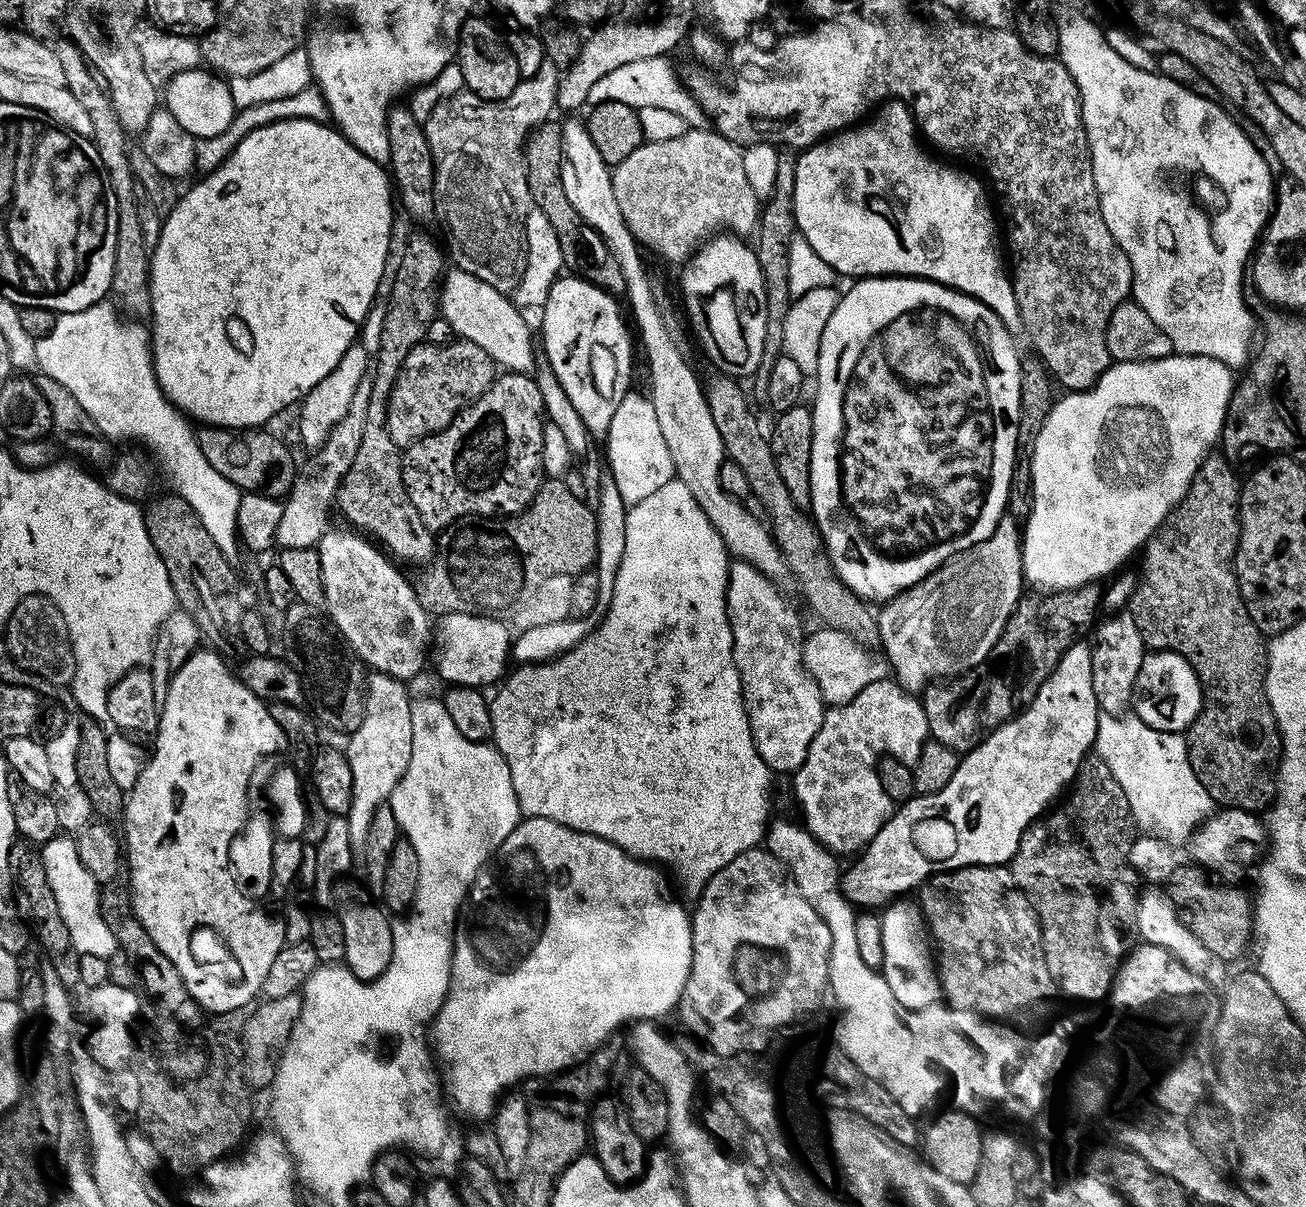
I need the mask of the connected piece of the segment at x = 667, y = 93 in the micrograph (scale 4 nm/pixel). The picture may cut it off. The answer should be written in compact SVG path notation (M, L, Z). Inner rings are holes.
M665 56L642 59L637 62L628 62L610 71L587 92L586 102L589 105L600 104L604 101L616 101L639 112L647 107L661 107L662 110L673 111L689 127L703 127L706 122L706 115L693 94L684 87L683 81L676 76L670 60Z

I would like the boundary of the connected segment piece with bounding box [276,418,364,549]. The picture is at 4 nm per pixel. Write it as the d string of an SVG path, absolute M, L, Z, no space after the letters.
M345 418L339 424L334 425L326 438L324 445L315 449L312 465L308 468L308 484L296 484L288 492L288 500L283 501L282 520L278 524L276 540L284 540L280 546L285 548L316 548L324 533L329 531L328 514L336 504L336 494L340 491L340 484L346 478L350 465L358 454L358 445L362 442L362 430L364 429L363 419Z

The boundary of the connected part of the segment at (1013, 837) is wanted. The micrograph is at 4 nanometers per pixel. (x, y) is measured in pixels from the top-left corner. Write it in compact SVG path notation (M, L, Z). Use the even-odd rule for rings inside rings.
M1084 642L1071 644L1023 712L993 727L992 733L989 736L987 733L961 759L954 778L950 778L942 790L925 796L917 794L893 811L882 830L878 830L878 834L874 834L871 842L853 859L857 860L852 869L843 873L845 898L853 906L861 904L861 909L876 910L908 894L911 888L912 891L919 889L928 877L938 872L968 868L972 864L1007 865L1015 856L1025 830L1049 811L1053 801L1075 781L1081 764L1089 759L1101 715L1092 681L1092 649Z

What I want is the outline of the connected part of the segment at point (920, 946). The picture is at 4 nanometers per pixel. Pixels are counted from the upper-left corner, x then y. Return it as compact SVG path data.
M908 898L897 899L883 909L880 921L884 951L882 973L886 982L889 983L894 998L897 999L901 1008L908 1008L910 1011L933 1007L942 996L940 977L936 974L934 952L930 947L930 937L926 931L919 903L912 901L911 904Z

